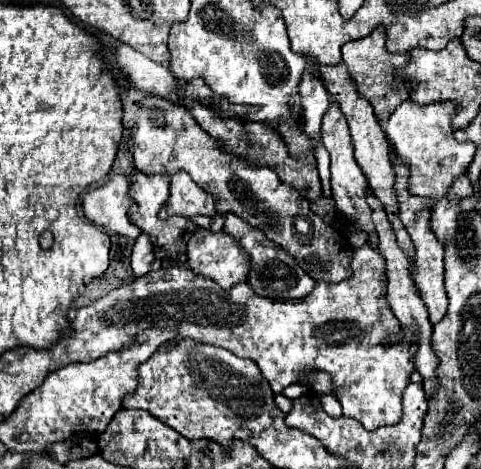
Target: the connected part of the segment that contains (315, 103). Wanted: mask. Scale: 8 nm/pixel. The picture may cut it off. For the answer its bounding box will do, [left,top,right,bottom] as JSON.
[298,71,330,141]

